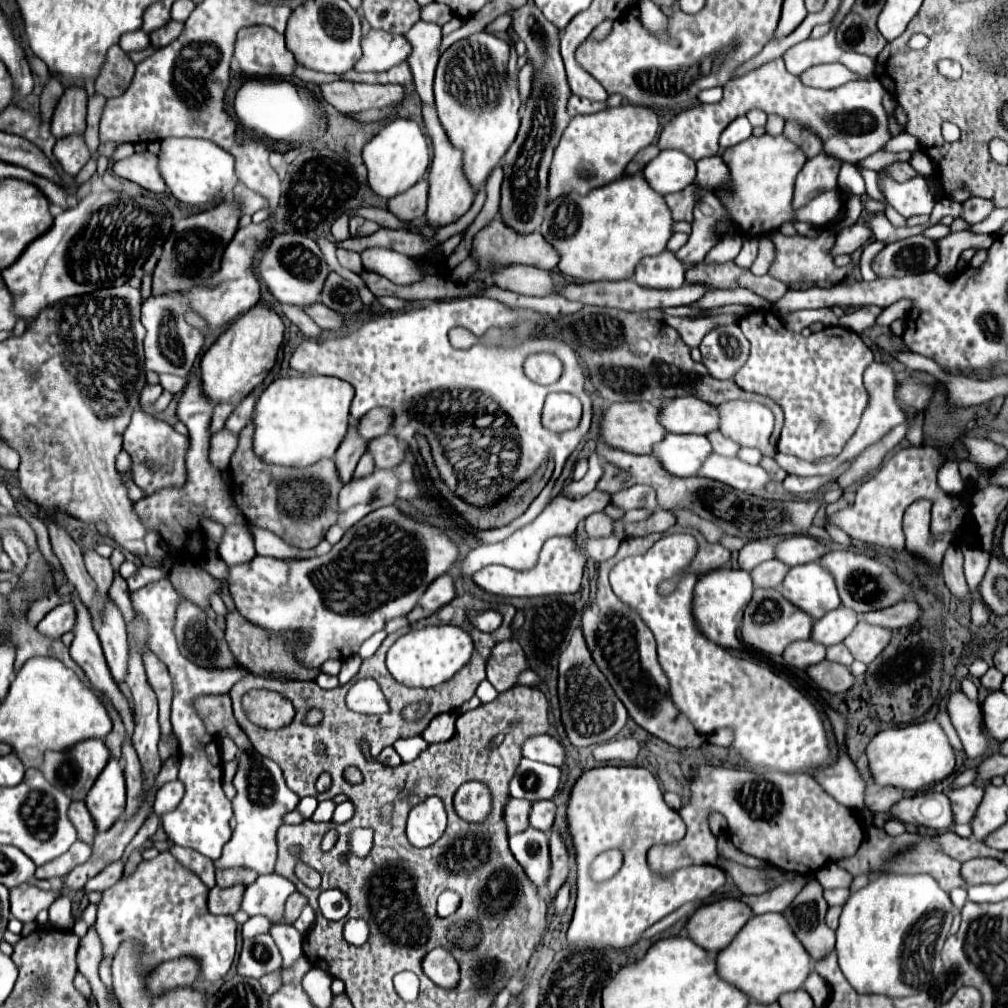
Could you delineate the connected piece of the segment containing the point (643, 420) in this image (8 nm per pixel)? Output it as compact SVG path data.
M615 402L607 410L603 410L601 424L599 424L601 426L601 440L615 450L623 450L623 452L631 452L631 454L649 454L651 446L655 442L659 442L659 438L663 438L663 434L665 434L663 426L657 422L657 416L659 416L657 404Z

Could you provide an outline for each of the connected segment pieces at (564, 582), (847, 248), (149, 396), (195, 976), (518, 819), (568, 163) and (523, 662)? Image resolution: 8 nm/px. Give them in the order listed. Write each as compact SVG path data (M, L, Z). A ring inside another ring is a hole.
M571 536L549 538L541 548L541 558L533 570L511 570L507 566L491 564L475 572L475 584L497 596L547 596L547 594L573 594L579 590L586 557Z
M853 224L843 228L837 238L835 244L831 248L831 256L839 256L839 254L853 254L857 248L861 248L865 244L865 240L871 236L871 232L863 226L863 224Z
M147 384L147 386L143 388L143 394L141 394L141 404L149 404L149 402L155 402L155 400L161 396L161 392L163 392L163 388L161 388L159 384L155 384L155 386Z
M181 956L159 964L147 982L153 994L161 994L177 986L193 986L199 980L199 974L201 974L199 960L191 956Z
M515 798L509 800L505 810L505 822L509 834L517 834L529 828L529 812L531 812L529 800L515 800Z
M617 106L617 108L607 108L601 110L597 114L577 114L571 118L569 126L565 128L559 146L555 148L555 156L551 162L551 170L549 170L549 202L557 200L559 196L565 196L569 192L577 192L577 194L587 194L593 188L605 186L617 178L623 176L625 166L629 164L629 160L641 150L647 148L659 130L659 118L657 114L647 106Z
M507 640L493 648L487 662L487 680L497 692L505 692L517 684L519 674L527 668L529 662L523 648L515 640Z

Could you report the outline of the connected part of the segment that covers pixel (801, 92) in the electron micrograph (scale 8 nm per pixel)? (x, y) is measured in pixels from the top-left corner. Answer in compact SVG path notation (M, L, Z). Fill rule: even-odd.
M779 58L769 64L763 64L761 68L741 78L729 80L723 86L723 98L717 104L699 104L673 116L665 124L657 146L659 150L681 150L693 160L715 156L719 152L719 136L729 126L729 122L757 108L765 114L777 114L785 122L793 120L801 124L803 128L811 130L821 138L825 154L841 162L855 164L867 158L869 154L881 150L885 142L891 138L887 130L887 116L881 106L883 94L885 88L877 80L851 80L831 90L803 86L797 76L785 70L783 60Z

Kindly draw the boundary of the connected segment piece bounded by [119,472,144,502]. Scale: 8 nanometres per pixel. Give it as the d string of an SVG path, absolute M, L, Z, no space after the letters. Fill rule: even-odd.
M119 472L119 476L121 476L121 482L125 484L128 496L132 501L136 502L144 498L144 492L136 484L133 484L133 480L129 480L129 478L127 478L125 474L121 474L121 472Z

